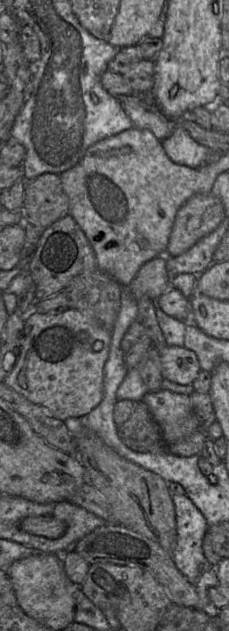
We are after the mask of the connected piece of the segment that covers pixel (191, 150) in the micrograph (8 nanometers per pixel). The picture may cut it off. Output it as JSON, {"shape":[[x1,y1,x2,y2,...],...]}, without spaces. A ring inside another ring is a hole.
{"shape":[[175,124,172,135,161,142,169,158,178,165,197,168,211,158,212,150,196,142,181,125]]}

